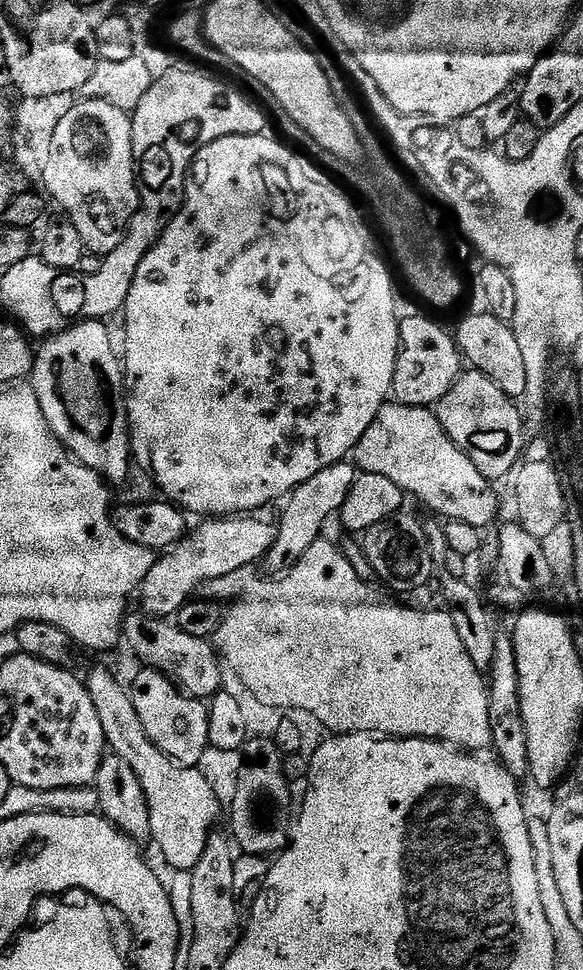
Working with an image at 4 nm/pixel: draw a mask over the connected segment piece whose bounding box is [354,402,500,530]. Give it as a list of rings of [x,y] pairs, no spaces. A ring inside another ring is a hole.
[[[389,402],[382,410],[378,410],[378,418],[370,422],[370,430],[362,434],[354,449],[354,464],[360,472],[382,474],[382,478],[390,478],[409,497],[417,496],[437,517],[445,521],[461,520],[470,526],[484,530],[487,524],[496,520],[496,511],[500,504],[491,492],[490,481],[470,462],[465,452],[453,442],[440,425],[440,420],[432,408],[419,408]]]

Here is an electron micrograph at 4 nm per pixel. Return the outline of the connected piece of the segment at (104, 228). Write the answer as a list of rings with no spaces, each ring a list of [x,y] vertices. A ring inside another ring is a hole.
[[[81,99],[79,103],[71,105],[66,116],[51,129],[52,141],[46,149],[49,162],[42,188],[52,200],[56,199],[66,211],[72,212],[68,214],[77,226],[85,249],[89,253],[97,252],[97,257],[103,258],[123,242],[126,229],[140,208],[140,189],[132,163],[132,117],[105,100]]]

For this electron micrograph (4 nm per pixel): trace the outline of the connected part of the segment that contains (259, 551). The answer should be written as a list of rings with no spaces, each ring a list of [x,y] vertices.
[[[263,515],[210,518],[201,528],[189,531],[185,539],[157,559],[140,583],[138,592],[141,597],[144,595],[143,611],[157,618],[175,617],[179,609],[196,596],[200,587],[201,591],[211,581],[243,568],[252,568],[255,560],[263,561],[275,544],[277,525],[260,516]]]

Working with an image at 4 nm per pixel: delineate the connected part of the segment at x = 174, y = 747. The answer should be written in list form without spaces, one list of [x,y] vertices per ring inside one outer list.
[[[147,666],[139,669],[141,672],[130,684],[130,695],[134,702],[134,710],[138,710],[138,718],[142,718],[142,726],[158,746],[168,757],[176,761],[177,765],[185,768],[197,767],[207,752],[210,752],[208,735],[208,704],[203,699],[189,696],[172,677],[165,672],[159,672],[156,668]]]

